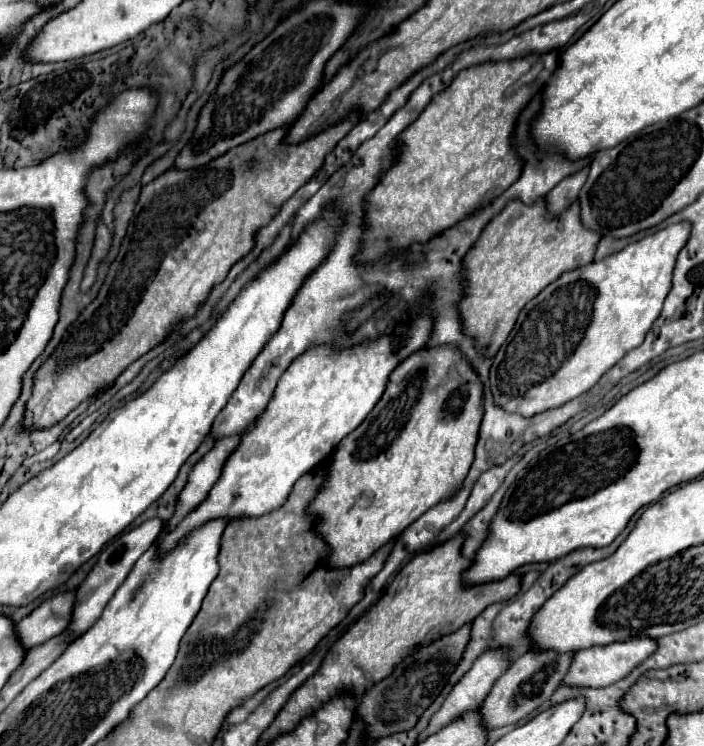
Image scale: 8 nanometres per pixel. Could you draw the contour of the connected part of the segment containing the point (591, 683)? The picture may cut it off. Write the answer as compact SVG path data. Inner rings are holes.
M634 637L630 641L622 641L622 643L614 643L614 645L606 645L606 647L600 645L600 647L576 653L572 657L572 665L570 665L568 673L566 673L566 677L562 679L562 685L568 685L568 687L592 687L592 689L608 687L608 685L620 681L622 677L626 677L646 657L650 657L650 653L654 651L654 645L656 645L656 641L650 639L650 637Z

